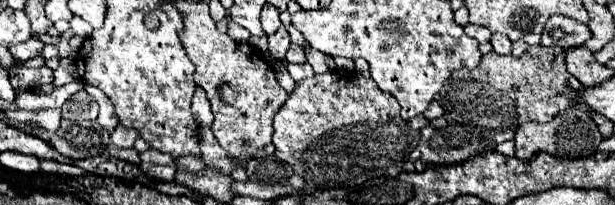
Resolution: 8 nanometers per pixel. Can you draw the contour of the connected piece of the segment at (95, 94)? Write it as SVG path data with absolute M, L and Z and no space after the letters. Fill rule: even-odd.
M85 85L85 91L99 103L99 117L97 117L97 123L103 125L105 129L113 131L113 129L119 125L119 119L117 119L115 111L113 111L113 105L111 105L109 97L107 97L101 89L97 89L97 87L93 87L93 85Z

